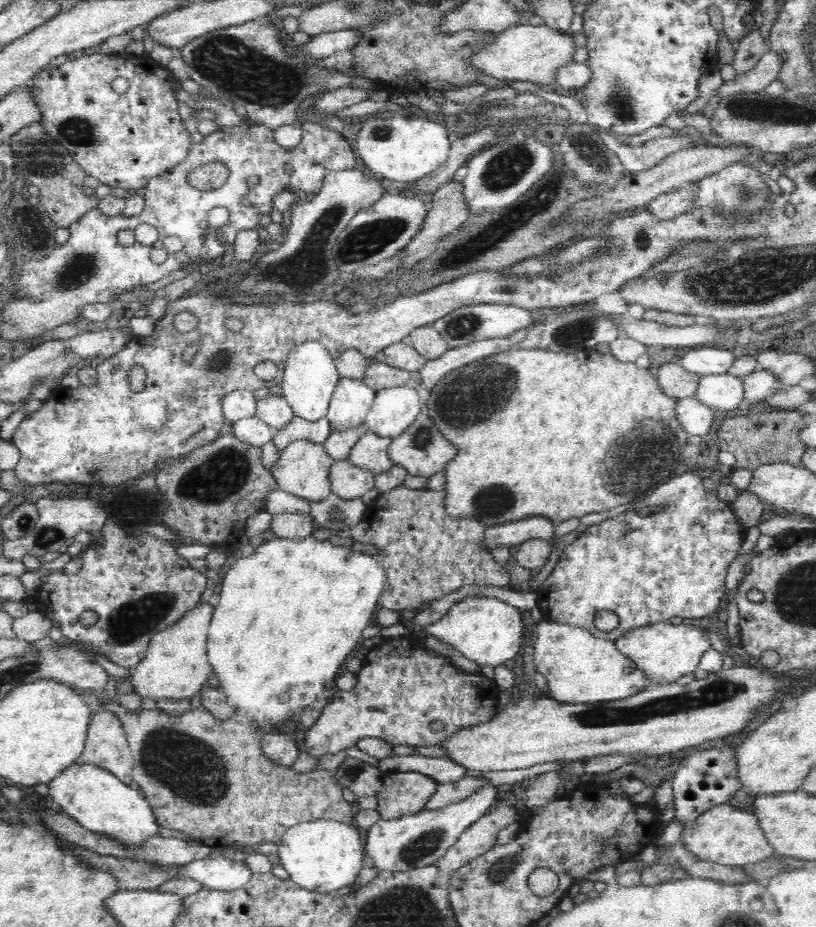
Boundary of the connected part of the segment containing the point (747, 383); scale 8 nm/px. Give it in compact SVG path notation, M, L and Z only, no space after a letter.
M756 370L747 374L743 379L743 404L753 407L762 402L767 396L783 389L778 378L768 370Z

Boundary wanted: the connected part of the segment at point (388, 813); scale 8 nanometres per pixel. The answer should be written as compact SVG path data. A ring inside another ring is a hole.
M392 770L383 776L381 789L377 792L377 811L384 820L397 819L424 811L424 804L432 798L438 783L432 777L420 772L400 772Z

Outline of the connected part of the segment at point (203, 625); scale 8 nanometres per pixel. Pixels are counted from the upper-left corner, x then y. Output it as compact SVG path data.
M202 600L184 613L176 624L152 637L143 660L129 669L130 675L126 679L138 696L152 698L155 702L160 698L189 700L190 696L202 690L202 684L208 680L213 669L207 655L207 634L213 610L213 602Z

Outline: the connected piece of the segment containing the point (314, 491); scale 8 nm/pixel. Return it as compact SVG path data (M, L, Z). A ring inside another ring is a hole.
M297 439L280 452L280 459L271 468L271 474L277 481L278 490L308 501L322 501L331 494L329 468L335 461L327 454L322 443L307 439Z

